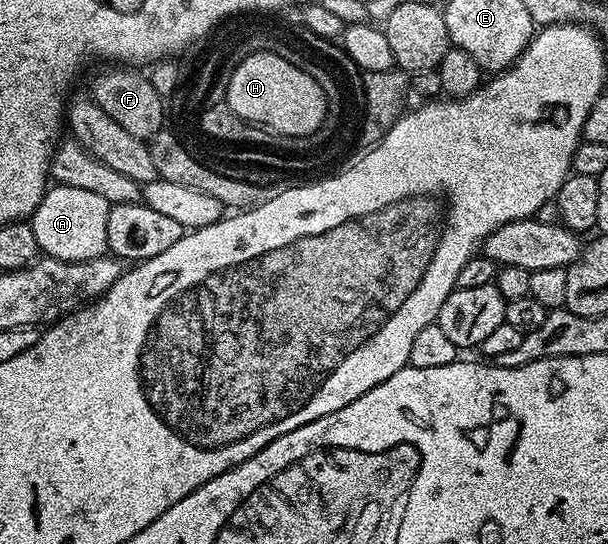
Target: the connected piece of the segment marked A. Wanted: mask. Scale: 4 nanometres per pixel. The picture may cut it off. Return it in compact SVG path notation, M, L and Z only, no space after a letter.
M53 185L45 192L31 216L38 252L59 261L91 261L108 252L107 213L110 204L88 189Z

